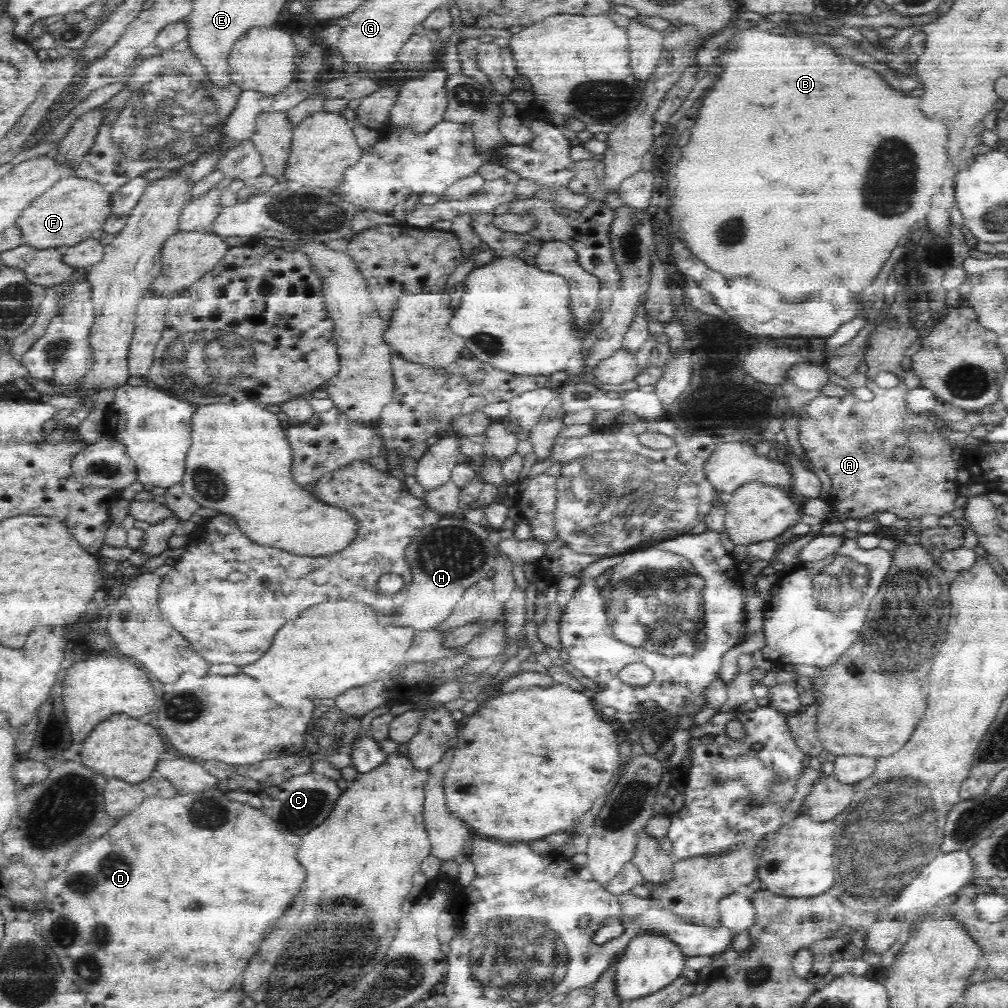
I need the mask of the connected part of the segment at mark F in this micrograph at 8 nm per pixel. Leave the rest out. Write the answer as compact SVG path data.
M73 175L66 176L57 180L47 192L32 200L28 207L20 212L16 226L26 240L26 245L36 250L52 246L74 246L80 240L90 238L94 230L103 229L110 207L110 197L102 186Z

